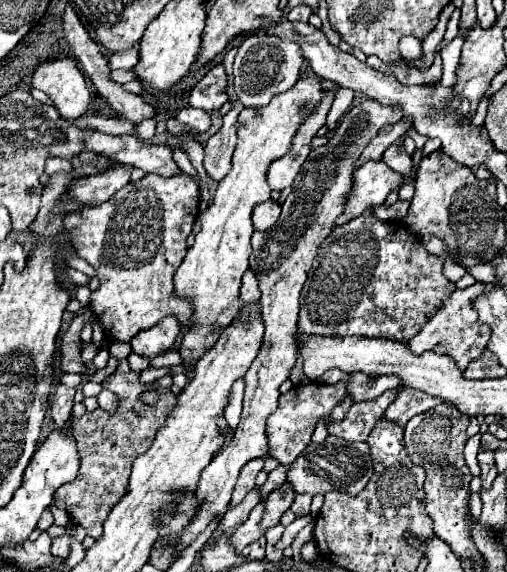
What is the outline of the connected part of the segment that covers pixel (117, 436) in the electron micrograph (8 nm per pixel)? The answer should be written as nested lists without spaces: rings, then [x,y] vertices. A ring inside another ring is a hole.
[[[120,361],[116,373],[103,385],[118,397],[118,409],[116,413],[98,409],[94,413],[82,415],[80,419],[74,419],[72,431],[80,453],[80,471],[76,481],[62,485],[56,491],[56,499],[64,499],[66,511],[72,517],[72,521],[84,527],[86,533],[94,539],[100,539],[102,523],[106,521],[108,511],[126,493],[134,459],[152,445],[152,437],[156,435],[156,429],[162,425],[162,421],[166,421],[168,413],[172,413],[176,405],[176,395],[164,387],[158,387],[162,389],[158,403],[154,405],[142,403],[140,393],[144,393],[150,387],[138,383],[138,373],[130,371],[128,361]]]

